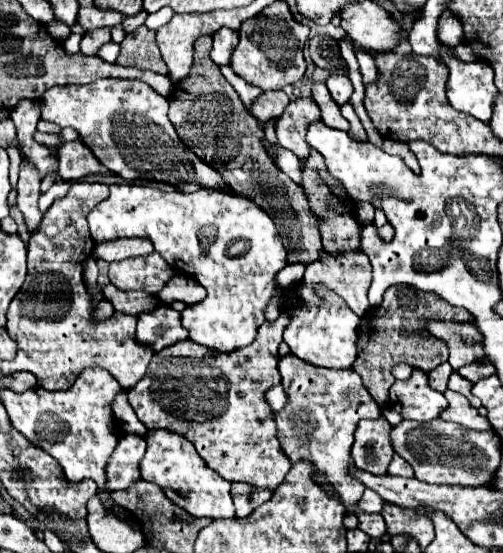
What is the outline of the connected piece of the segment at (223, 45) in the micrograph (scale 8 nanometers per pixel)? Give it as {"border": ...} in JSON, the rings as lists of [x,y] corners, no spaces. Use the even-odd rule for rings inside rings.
{"border":[[[220,27],[214,35],[212,35],[212,51],[210,51],[210,59],[216,65],[228,65],[230,63],[230,55],[234,51],[234,47],[238,45],[238,31],[228,29],[228,27]]]}

